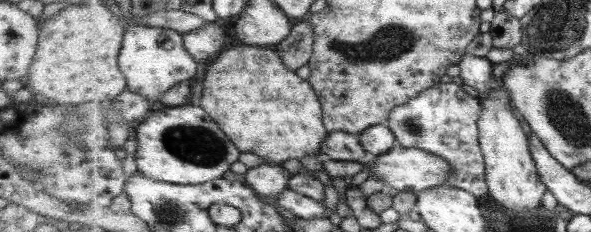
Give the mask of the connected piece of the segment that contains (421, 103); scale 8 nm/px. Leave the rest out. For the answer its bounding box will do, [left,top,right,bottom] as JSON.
[389,82,489,198]

